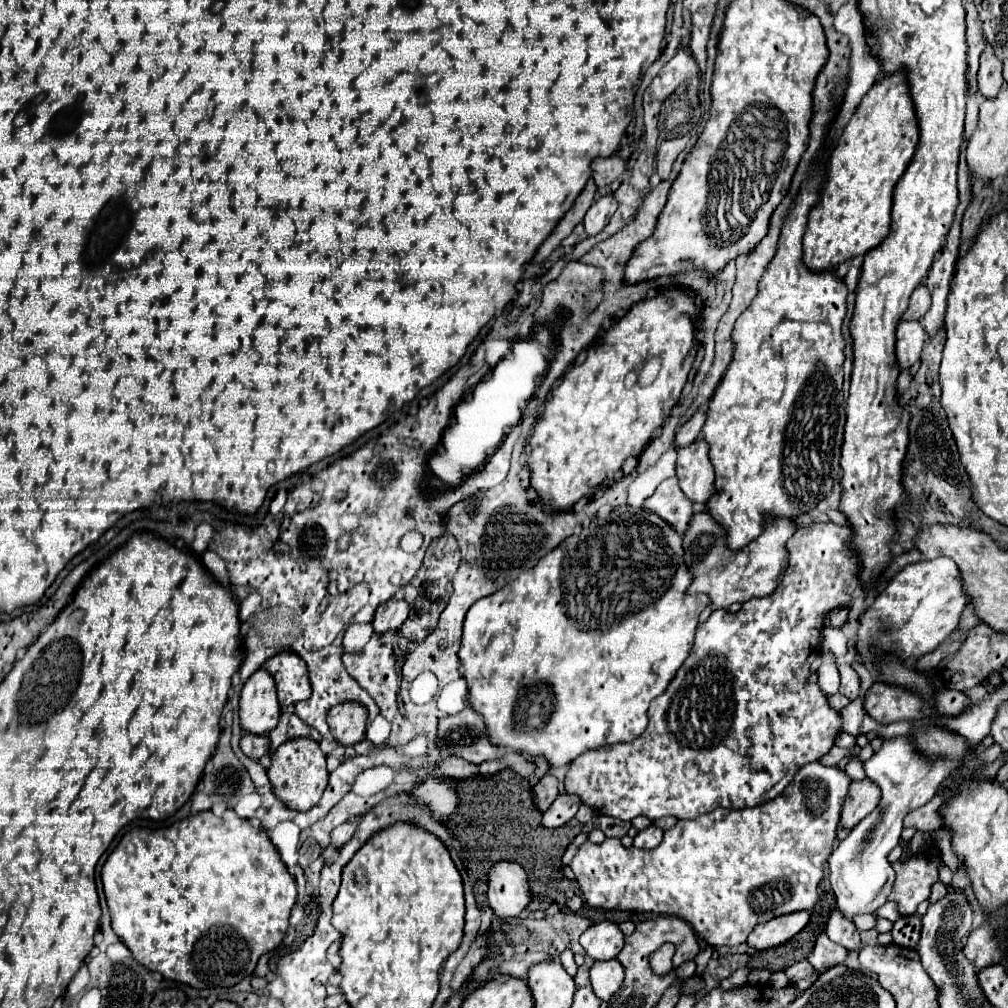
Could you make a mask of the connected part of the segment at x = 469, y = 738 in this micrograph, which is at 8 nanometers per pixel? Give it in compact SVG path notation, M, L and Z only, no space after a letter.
M472 708L442 718L438 724L438 738L444 752L474 764L502 758L500 748L494 746L486 734L482 716Z

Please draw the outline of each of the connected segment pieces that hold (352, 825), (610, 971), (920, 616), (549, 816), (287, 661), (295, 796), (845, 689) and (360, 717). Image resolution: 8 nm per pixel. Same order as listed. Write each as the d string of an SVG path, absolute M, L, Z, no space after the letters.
M346 822L346 824L332 830L332 842L330 844L334 848L340 848L344 842L348 842L352 838L354 832L356 832L356 822Z
M604 960L604 962L594 962L590 968L590 980L596 996L604 1002L610 1002L614 992L622 986L624 982L624 970L622 964L614 960Z
M934 558L908 564L900 570L872 606L860 618L856 650L870 668L874 658L892 652L900 660L914 660L940 646L960 624L964 606L968 604L962 576L952 558Z
M560 792L556 796L556 800L550 804L550 808L544 812L542 816L542 824L546 828L558 828L574 818L574 814L578 812L580 808L580 798L576 794L566 794L566 792Z
M280 652L276 656L272 656L270 660L266 660L264 668L274 676L276 680L276 688L278 688L278 700L282 706L290 706L296 704L300 700L310 698L310 678L306 674L306 662L296 654L296 652Z
M294 738L290 742L284 742L272 754L272 766L268 768L268 778L272 782L274 792L278 794L278 798L282 798L286 806L300 812L310 810L312 806L318 804L328 786L326 754L312 738Z
M840 664L838 670L840 670L840 692L844 696L848 696L850 700L858 698L858 694L860 694L858 692L860 690L860 678L854 672L854 668L850 664Z
M344 702L342 706L334 706L328 712L330 732L344 746L354 746L364 738L366 720L366 706L358 702Z

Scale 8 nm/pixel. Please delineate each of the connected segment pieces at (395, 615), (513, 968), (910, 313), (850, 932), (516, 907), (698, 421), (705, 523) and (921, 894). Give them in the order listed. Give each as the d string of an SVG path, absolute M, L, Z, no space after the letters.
M388 600L384 604L378 606L372 626L376 630L376 634L386 634L390 630L398 630L398 626L402 626L402 622L408 618L410 606L404 600Z
M542 952L514 954L510 962L504 962L504 964L500 966L500 972L502 972L502 974L516 976L516 978L524 978L534 964L540 964L540 962L546 962L546 960L558 960L558 958L556 958L556 956L550 956L550 954L542 954Z
M920 284L914 292L912 292L912 298L910 298L910 306L908 310L902 314L902 320L920 320L924 318L924 314L928 312L932 304L932 294L928 290L928 286Z
M834 910L826 924L826 934L836 944L844 946L846 950L858 950L860 948L860 934L856 932L854 922L846 920L838 910Z
M496 862L488 870L488 900L498 918L520 916L532 900L525 870L515 862Z
M698 410L686 424L682 424L676 432L676 440L674 440L674 446L676 450L680 450L682 446L688 446L690 442L696 440L696 436L700 434L702 430L702 424L704 424L704 412Z
M708 512L694 514L690 528L684 534L684 560L690 568L694 568L694 580L688 588L688 594L708 594L714 610L728 608L734 602L742 604L752 596L762 598L772 594L786 570L786 542L794 536L796 530L798 524L792 518L766 518L764 530L754 542L746 544L742 550L730 550L726 546L726 528L714 522Z
M926 854L898 860L892 864L896 882L888 900L898 902L902 916L914 916L918 904L930 896L930 886L938 880L938 862Z

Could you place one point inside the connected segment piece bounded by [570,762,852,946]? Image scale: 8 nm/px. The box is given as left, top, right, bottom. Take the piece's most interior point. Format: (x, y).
(728, 870)

